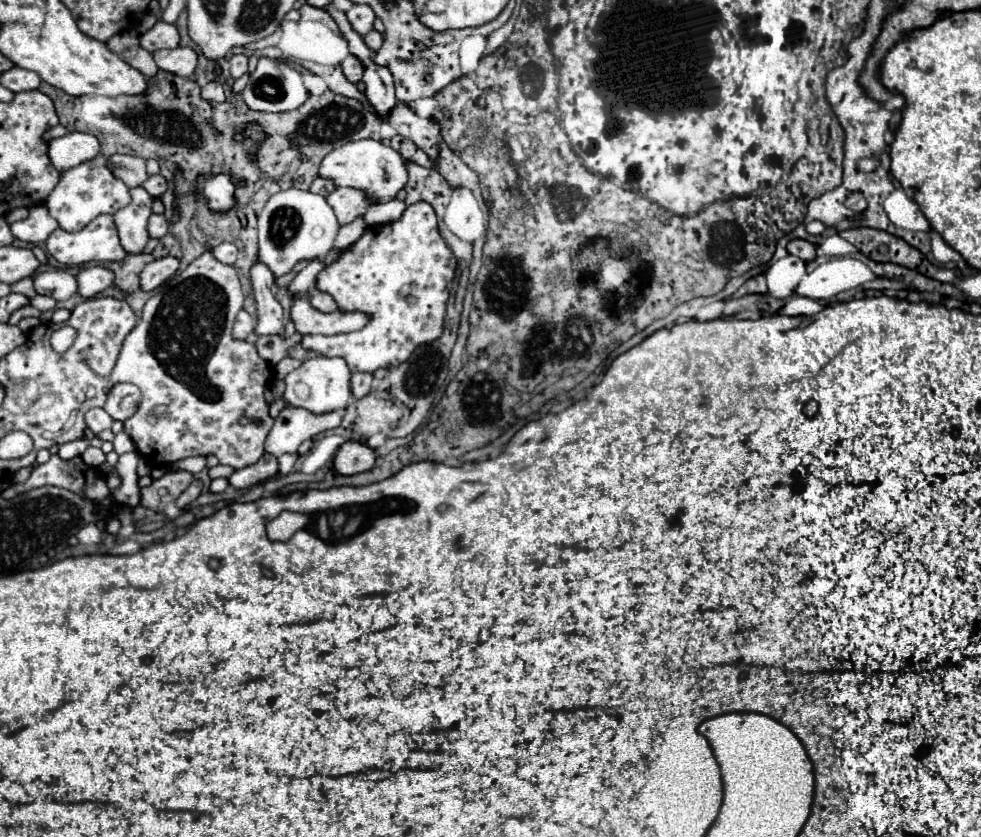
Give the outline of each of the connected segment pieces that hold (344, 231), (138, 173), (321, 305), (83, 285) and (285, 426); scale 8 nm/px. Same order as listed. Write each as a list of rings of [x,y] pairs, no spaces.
[[[358,217],[353,222],[340,227],[340,233],[334,241],[336,249],[348,249],[356,239],[360,239],[360,235],[364,233],[366,225],[363,217]]]
[[[120,153],[110,155],[108,167],[112,169],[114,177],[124,181],[126,187],[138,187],[144,183],[144,179],[148,179],[144,159],[134,157],[134,155],[120,155]]]
[[[316,291],[310,297],[310,303],[312,303],[312,307],[316,307],[318,311],[324,311],[324,313],[332,313],[336,309],[334,297],[330,293],[324,293],[324,291]]]
[[[92,265],[82,269],[76,275],[78,281],[78,293],[82,299],[92,299],[98,293],[102,293],[104,289],[114,285],[114,273],[110,269],[104,269],[100,265]]]
[[[284,407],[280,415],[274,419],[274,427],[268,433],[266,439],[266,451],[280,457],[284,453],[298,453],[298,447],[316,437],[318,433],[324,433],[328,429],[334,429],[342,423],[344,411],[330,411],[324,415],[314,415],[304,409],[296,407]]]

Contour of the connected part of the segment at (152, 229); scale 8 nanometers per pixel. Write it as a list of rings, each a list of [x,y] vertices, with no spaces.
[[[152,215],[148,221],[148,235],[152,239],[162,239],[168,233],[168,221],[164,215]]]

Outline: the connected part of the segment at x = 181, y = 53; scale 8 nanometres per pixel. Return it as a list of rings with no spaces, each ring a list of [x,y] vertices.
[[[176,47],[176,49],[160,49],[154,53],[154,61],[162,71],[190,77],[198,63],[198,53],[192,47]]]

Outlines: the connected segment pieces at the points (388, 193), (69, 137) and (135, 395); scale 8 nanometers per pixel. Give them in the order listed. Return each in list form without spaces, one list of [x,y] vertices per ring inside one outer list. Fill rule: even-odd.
[[[374,139],[352,141],[330,151],[320,165],[320,175],[332,179],[336,187],[354,187],[364,191],[366,195],[370,195],[368,199],[374,203],[386,203],[394,199],[396,193],[404,189],[408,181],[404,159],[392,147],[386,147],[384,143]]]
[[[66,133],[64,137],[52,139],[48,143],[48,157],[60,173],[90,161],[96,155],[100,155],[100,143],[88,133]]]
[[[116,383],[108,395],[108,401],[104,405],[106,413],[112,419],[118,421],[126,421],[128,417],[132,417],[136,413],[136,407],[140,405],[140,389],[132,383]]]

